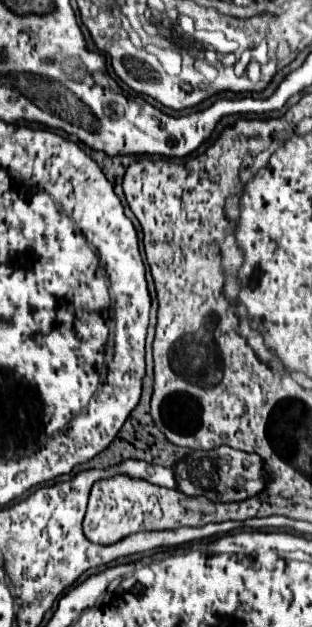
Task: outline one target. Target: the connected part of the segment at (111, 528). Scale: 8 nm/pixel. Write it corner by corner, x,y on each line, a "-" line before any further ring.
116,476
116,478
108,478
108,480
100,480
94,484
92,492
90,492
90,502
88,502
88,512
84,516
84,536
94,542
94,544
102,544
102,546
110,546
116,544
120,540
124,540
130,534
136,532
152,532
152,530
176,530
182,526
204,526
210,522
226,522
226,520
248,520
248,514
252,514
252,518
260,518
260,510
248,510
248,498
242,502
230,502
230,504
222,504
222,502
210,502
206,498
188,498
184,494
180,494
178,490
168,490
168,488
160,488
160,486
152,486
150,482
142,482
142,480
130,480
126,476

